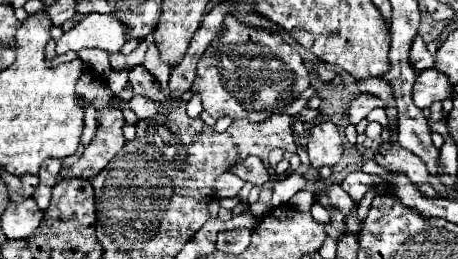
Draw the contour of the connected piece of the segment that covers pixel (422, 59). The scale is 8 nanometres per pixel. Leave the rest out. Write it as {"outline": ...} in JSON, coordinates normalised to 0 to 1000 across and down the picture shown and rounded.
{"outline":[[[913,143],[900,181],[895,181],[895,243],[900,259],[908,259],[908,274],[926,274],[926,266],[939,266],[948,251],[948,228],[943,228],[943,205],[930,189],[930,166]]]}

